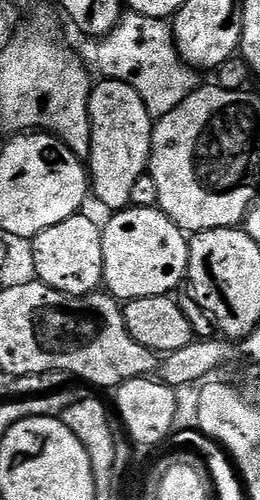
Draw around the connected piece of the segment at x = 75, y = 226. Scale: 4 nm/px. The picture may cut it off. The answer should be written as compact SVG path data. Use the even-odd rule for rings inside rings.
M77 214L66 218L66 222L58 222L58 226L50 226L50 230L42 230L42 234L33 236L32 264L36 267L35 279L42 281L54 290L62 290L62 294L85 296L97 291L104 284L104 259L102 258L101 225L95 224L85 214Z

